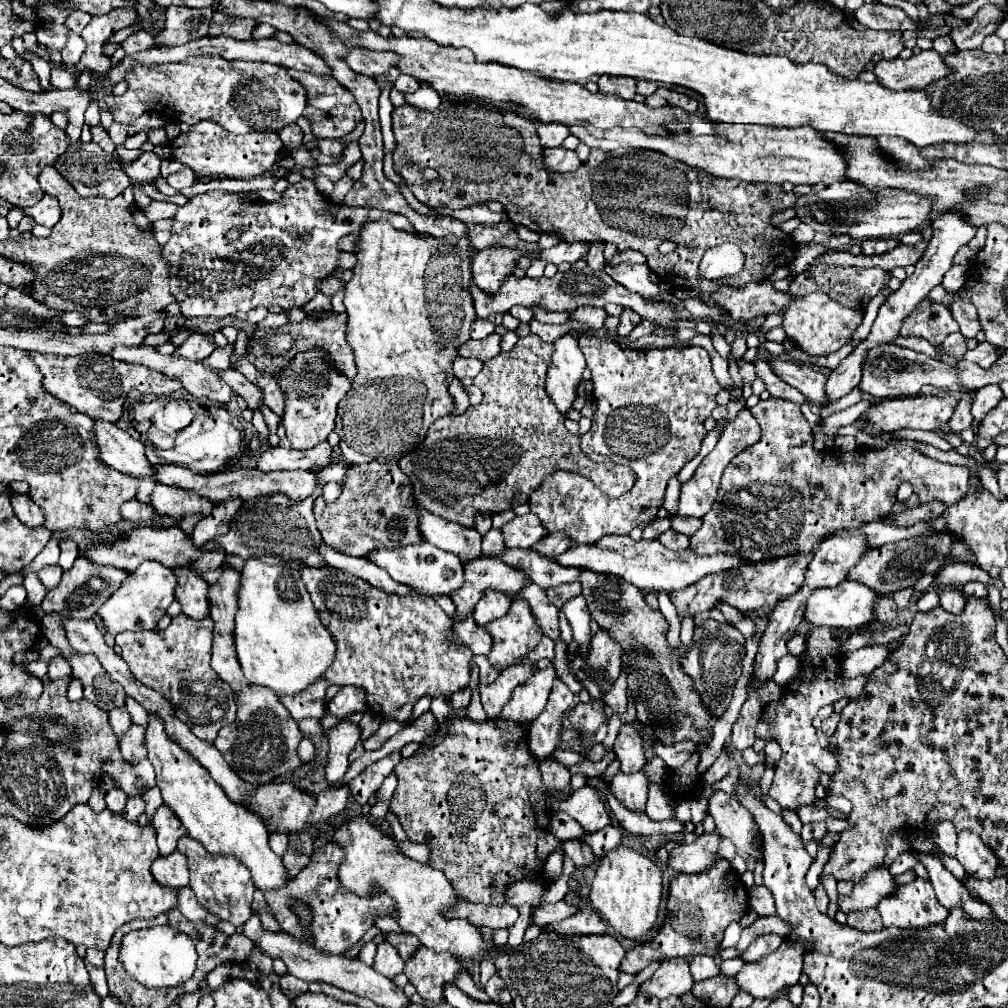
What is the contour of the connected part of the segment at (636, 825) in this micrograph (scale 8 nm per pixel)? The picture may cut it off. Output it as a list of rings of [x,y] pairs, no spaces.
[[[608,791],[608,803],[610,809],[614,813],[614,817],[618,819],[620,827],[628,833],[638,833],[638,835],[670,835],[670,833],[680,833],[682,831],[682,823],[678,819],[670,819],[670,821],[652,821],[646,813],[632,813],[628,811],[620,801],[616,801],[616,797]]]

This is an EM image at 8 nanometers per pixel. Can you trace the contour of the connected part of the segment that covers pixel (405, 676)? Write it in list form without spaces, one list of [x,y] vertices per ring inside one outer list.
[[[316,567],[316,569],[302,569],[302,581],[312,595],[312,603],[318,613],[330,613],[332,617],[320,617],[320,621],[328,627],[332,637],[336,639],[338,651],[332,667],[322,675],[314,687],[308,691],[302,691],[300,695],[292,699],[280,699],[284,707],[290,711],[290,715],[300,721],[304,717],[322,717],[322,705],[324,705],[324,693],[330,685],[356,685],[368,691],[368,707],[372,711],[378,711],[380,715],[386,715],[384,719],[394,719],[396,711],[404,703],[416,703],[422,695],[452,695],[460,689],[464,689],[470,681],[470,659],[472,651],[468,647],[460,647],[454,643],[448,643],[448,637],[444,631],[452,625],[450,617],[432,601],[424,599],[420,595],[388,595],[370,583],[364,583],[364,579],[348,575],[346,571],[336,571],[334,567]]]

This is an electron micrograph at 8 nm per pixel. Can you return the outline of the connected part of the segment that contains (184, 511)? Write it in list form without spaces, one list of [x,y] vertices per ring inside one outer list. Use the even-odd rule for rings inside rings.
[[[160,485],[156,487],[156,495],[152,495],[152,507],[158,515],[166,513],[168,517],[174,517],[178,521],[180,517],[204,519],[214,505],[208,497],[202,497],[194,491],[172,485]]]

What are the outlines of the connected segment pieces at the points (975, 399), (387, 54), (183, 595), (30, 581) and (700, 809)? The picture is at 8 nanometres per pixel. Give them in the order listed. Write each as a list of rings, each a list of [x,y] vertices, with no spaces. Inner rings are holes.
[[[986,385],[986,387],[974,389],[974,391],[964,389],[964,393],[970,395],[970,399],[972,399],[972,417],[976,423],[982,423],[986,413],[1004,397],[998,385]]]
[[[364,47],[350,49],[346,55],[346,61],[352,71],[368,77],[380,77],[382,73],[396,67],[396,61],[400,57],[392,51],[370,51]]]
[[[176,569],[178,585],[176,585],[176,599],[182,605],[182,613],[192,619],[204,619],[210,615],[210,599],[208,589],[210,583],[206,583],[200,575],[192,575],[186,569]]]
[[[33,572],[28,574],[25,579],[23,586],[27,591],[27,601],[32,606],[40,605],[46,596],[46,589],[39,580],[37,573]]]
[[[705,798],[694,799],[690,805],[691,822],[697,824],[706,817],[707,800]]]

